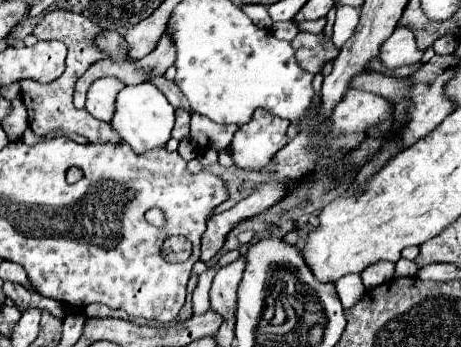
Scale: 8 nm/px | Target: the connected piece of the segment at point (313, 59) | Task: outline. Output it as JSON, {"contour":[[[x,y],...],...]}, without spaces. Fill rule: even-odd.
{"contour":[[[299,31],[297,37],[293,39],[293,49],[297,63],[313,75],[323,71],[325,63],[333,61],[339,55],[339,49],[323,33],[313,35],[307,31]]]}

